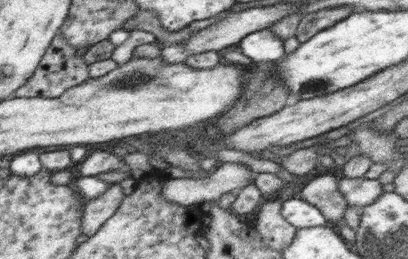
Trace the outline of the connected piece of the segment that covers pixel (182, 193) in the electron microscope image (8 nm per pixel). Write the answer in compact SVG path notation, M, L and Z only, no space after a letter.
M219 163L205 178L166 178L161 194L165 200L187 206L206 206L225 193L236 193L252 183L256 174L236 163Z

